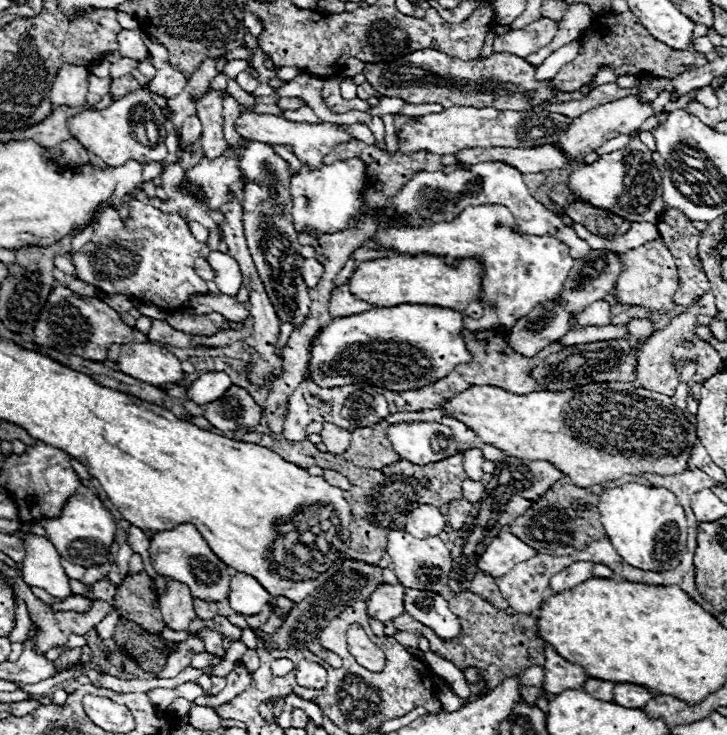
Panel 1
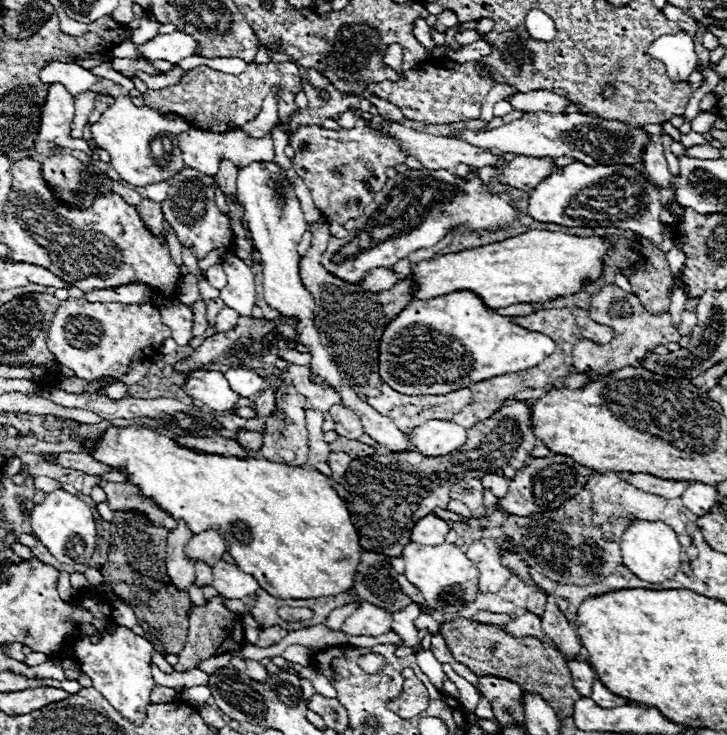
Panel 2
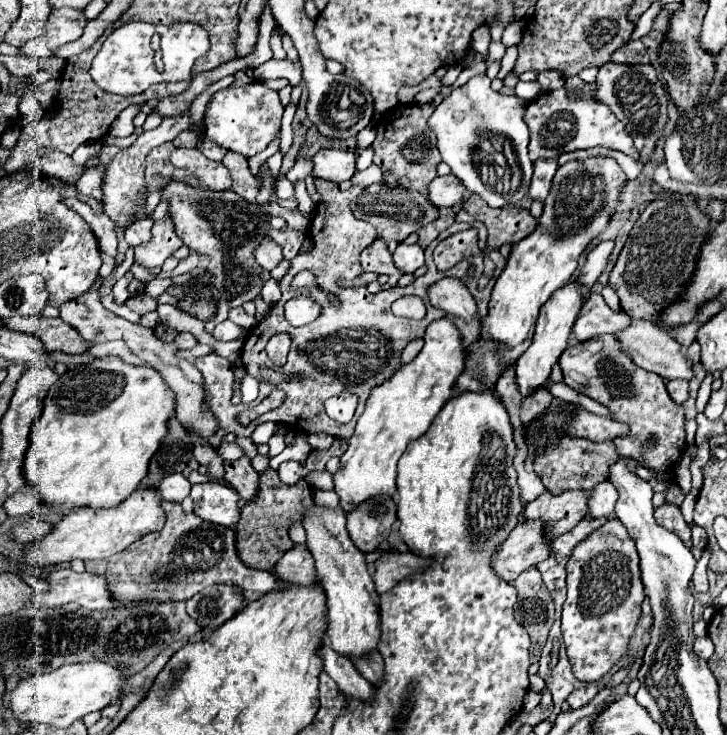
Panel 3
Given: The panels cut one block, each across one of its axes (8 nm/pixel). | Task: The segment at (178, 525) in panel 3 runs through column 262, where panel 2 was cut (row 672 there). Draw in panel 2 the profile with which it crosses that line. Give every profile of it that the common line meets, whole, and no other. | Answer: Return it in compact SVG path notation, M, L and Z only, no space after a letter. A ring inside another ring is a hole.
M568 662L568 664L570 664L574 688L578 688L578 694L580 694L580 696L590 696L592 684L594 684L594 680L596 680L594 670L592 670L586 662Z

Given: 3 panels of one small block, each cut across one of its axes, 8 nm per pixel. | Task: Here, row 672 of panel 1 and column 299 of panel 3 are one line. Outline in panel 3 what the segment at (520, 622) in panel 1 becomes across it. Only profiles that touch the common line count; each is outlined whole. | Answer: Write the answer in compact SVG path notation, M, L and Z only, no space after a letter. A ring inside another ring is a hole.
M268 470L260 474L260 492L254 502L244 504L240 522L236 526L236 550L240 560L248 568L256 570L274 570L276 562L282 558L286 550L294 546L294 542L288 536L288 526L296 520L302 520L304 508L312 506L312 488L308 482L300 480L294 486L286 486L280 482L274 470Z

